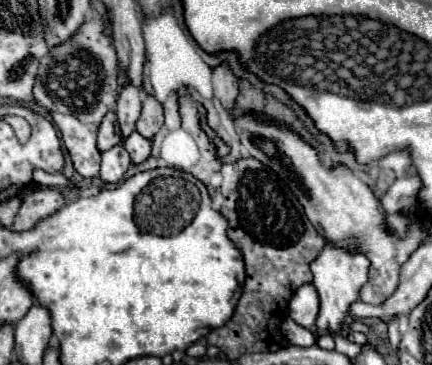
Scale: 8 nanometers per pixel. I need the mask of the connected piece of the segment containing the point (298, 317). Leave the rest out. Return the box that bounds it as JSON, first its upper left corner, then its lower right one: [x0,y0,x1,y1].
[289,284,320,328]

